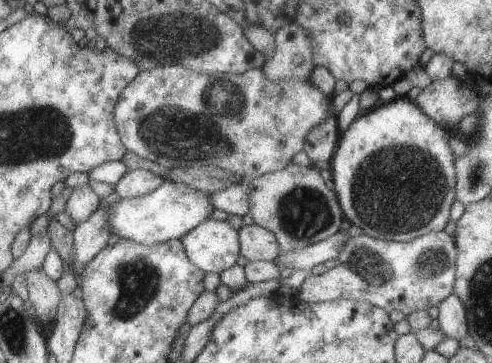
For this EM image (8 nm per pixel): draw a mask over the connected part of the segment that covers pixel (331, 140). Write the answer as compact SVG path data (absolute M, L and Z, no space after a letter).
M332 113L327 120L313 126L303 138L302 151L308 156L311 164L314 162L329 162L339 140L337 118Z

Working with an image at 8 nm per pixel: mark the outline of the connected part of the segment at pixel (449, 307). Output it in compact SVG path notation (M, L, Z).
M453 294L447 296L445 300L439 302L436 308L438 309L437 322L445 337L458 341L469 336L465 306L457 296Z

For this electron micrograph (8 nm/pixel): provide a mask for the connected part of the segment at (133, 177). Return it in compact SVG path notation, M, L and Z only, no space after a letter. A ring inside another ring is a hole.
M146 169L129 170L117 180L112 190L115 190L115 194L121 199L135 198L153 192L163 181L163 177Z

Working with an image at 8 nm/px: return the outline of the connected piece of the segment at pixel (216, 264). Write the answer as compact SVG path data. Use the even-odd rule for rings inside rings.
M211 218L200 222L195 228L188 230L180 238L187 258L205 272L219 274L235 265L239 258L238 230L235 230L226 221L213 220Z

